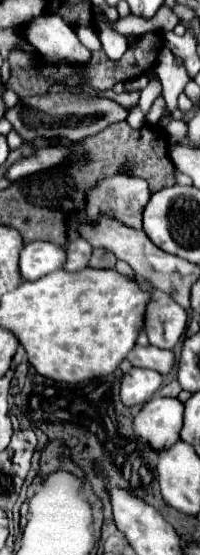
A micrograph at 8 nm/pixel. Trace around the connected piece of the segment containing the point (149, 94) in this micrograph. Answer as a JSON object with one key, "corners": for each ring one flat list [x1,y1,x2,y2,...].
{"corners":[[151,79,149,85,141,91,141,97,139,97,139,107,141,107,143,115,149,113,153,101,155,101,159,95,161,95,161,83,159,83,159,79]]}

